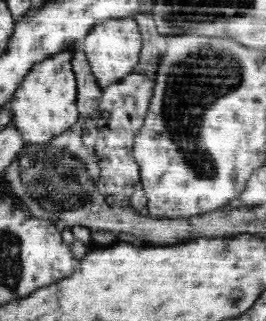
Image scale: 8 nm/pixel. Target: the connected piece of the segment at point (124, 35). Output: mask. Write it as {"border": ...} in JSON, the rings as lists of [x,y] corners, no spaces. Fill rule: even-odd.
{"border":[[[132,16],[116,18],[103,21],[92,28],[92,31],[85,37],[85,56],[91,65],[94,77],[96,77],[98,83],[105,88],[106,86],[118,83],[127,75],[136,73],[143,45],[143,31],[141,30],[139,21]]]}

